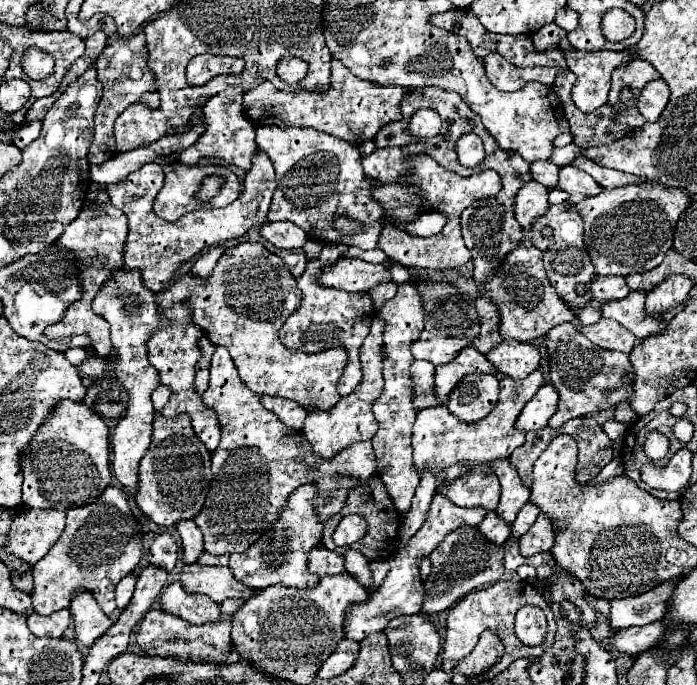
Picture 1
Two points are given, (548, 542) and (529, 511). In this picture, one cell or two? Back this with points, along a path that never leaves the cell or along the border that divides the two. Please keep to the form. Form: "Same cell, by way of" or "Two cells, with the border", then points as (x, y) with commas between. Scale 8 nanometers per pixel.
Two cells, with the border (518, 542), (532, 527), (532, 524), (534, 524), (541, 512)

